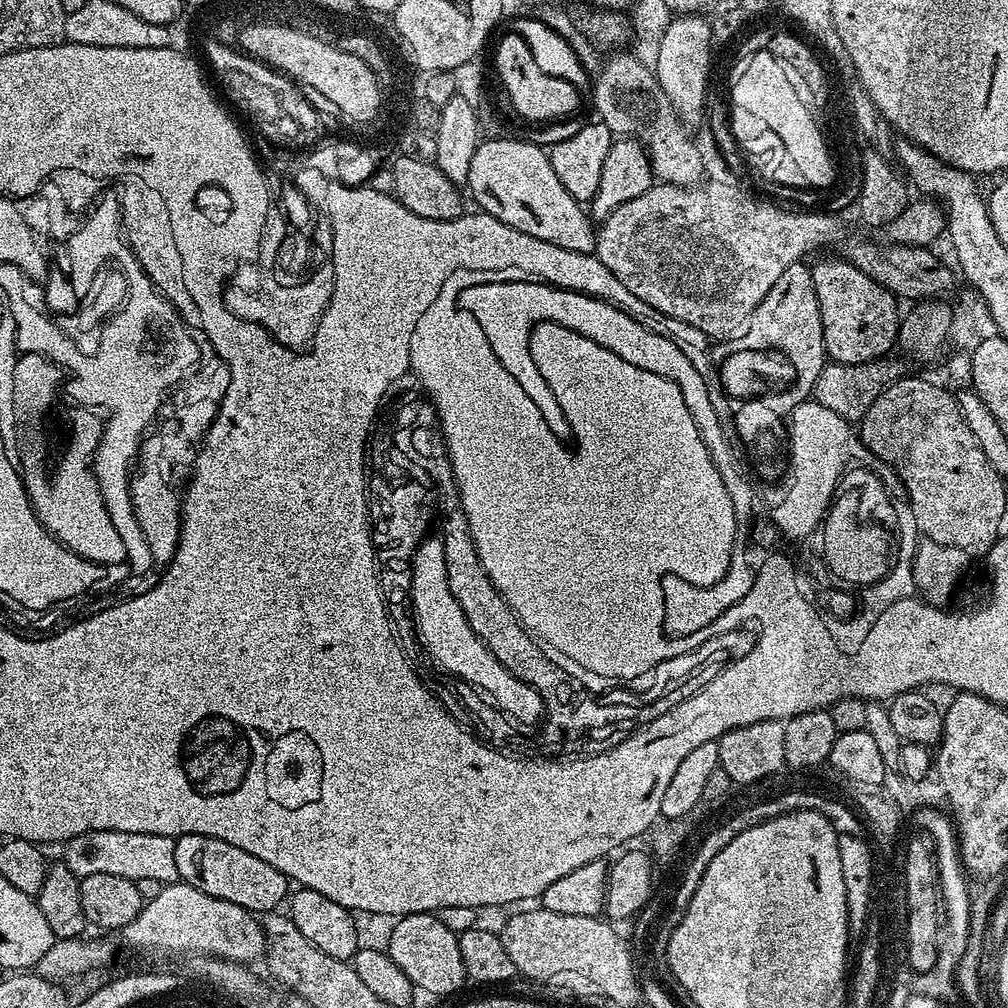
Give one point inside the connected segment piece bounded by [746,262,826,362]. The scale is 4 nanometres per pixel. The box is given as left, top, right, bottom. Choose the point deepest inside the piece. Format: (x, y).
(789, 316)

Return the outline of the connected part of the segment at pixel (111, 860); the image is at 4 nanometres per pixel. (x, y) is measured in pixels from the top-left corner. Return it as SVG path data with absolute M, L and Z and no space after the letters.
M94 830L63 845L62 863L81 878L90 874L118 874L118 878L138 880L154 878L162 885L180 880L178 861L174 859L175 839L162 834L126 834L126 830Z

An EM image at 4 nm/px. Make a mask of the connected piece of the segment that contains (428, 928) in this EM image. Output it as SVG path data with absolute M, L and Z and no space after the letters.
M415 912L399 917L390 935L386 949L388 957L410 978L413 987L430 990L439 998L452 996L466 984L459 935L442 926L439 915L431 912Z

